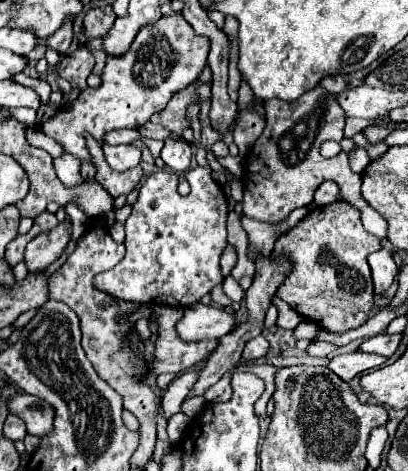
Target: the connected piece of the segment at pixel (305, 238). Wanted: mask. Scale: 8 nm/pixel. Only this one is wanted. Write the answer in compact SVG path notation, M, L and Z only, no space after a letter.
M332 202L326 206L314 208L290 232L282 234L276 240L274 254L288 254L292 258L292 274L288 274L288 278L284 280L284 286L280 286L278 296L286 304L290 304L302 318L312 320L320 328L326 328L338 334L350 328L358 328L368 320L368 312L372 310L374 288L372 288L370 266L366 258L370 252L378 248L380 248L380 238L364 230L360 222L360 214L354 206L348 206L346 202Z

